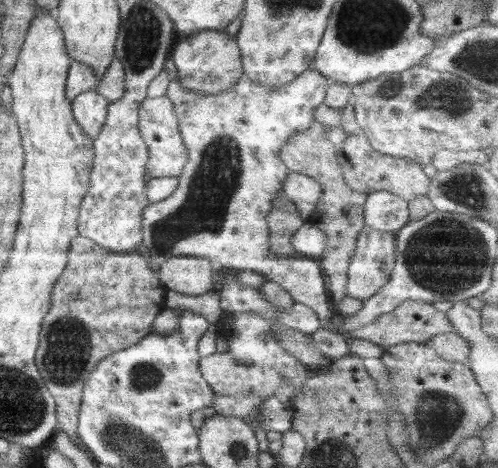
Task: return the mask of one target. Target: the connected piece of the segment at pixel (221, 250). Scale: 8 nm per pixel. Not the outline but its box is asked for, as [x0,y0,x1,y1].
[142,66,338,332]

